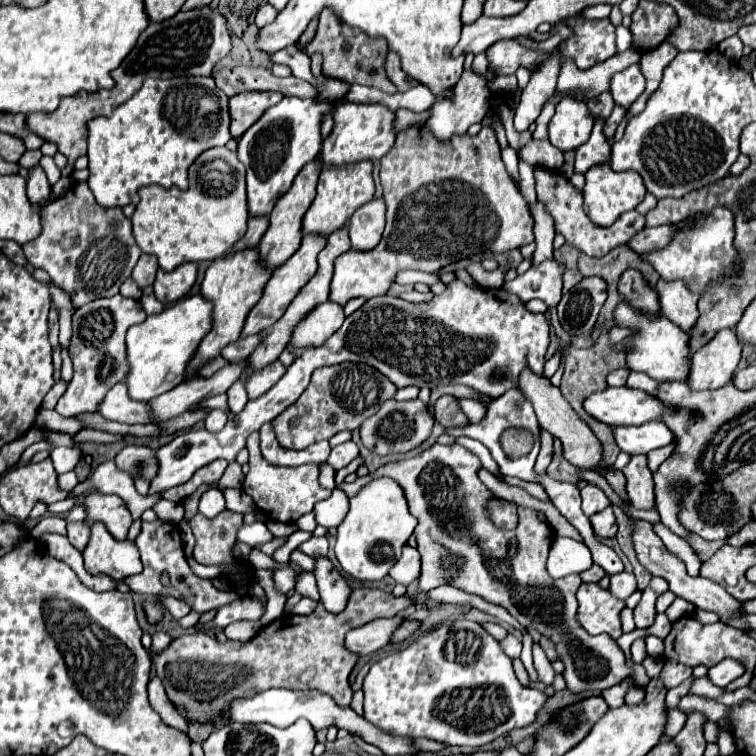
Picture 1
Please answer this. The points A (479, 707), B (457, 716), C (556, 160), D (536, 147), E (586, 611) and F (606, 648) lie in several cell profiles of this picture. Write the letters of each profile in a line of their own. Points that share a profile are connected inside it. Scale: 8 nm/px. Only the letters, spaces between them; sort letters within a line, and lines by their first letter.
A B
C D
E
F

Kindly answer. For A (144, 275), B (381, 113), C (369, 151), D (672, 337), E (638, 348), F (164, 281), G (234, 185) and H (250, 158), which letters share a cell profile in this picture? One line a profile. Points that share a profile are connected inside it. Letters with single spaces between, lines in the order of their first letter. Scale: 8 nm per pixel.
A
B C
D E
F
G
H

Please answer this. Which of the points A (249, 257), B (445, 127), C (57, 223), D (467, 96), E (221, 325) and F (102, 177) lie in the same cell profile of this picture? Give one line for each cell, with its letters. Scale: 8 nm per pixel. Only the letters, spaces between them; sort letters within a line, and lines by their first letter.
A E
B D
C
F

